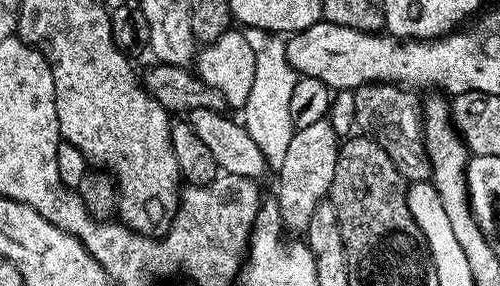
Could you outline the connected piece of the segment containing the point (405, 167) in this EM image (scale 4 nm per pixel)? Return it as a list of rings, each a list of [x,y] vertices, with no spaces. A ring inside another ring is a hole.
[[[364,84],[354,91],[356,122],[361,133],[372,137],[394,162],[405,181],[431,181],[432,163],[424,145],[424,113],[422,100],[415,91],[398,84]]]

